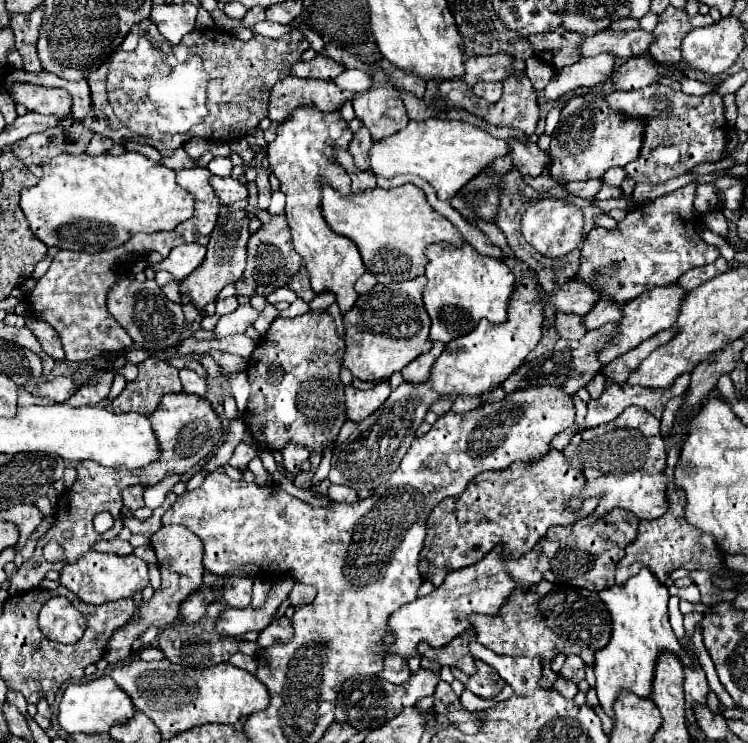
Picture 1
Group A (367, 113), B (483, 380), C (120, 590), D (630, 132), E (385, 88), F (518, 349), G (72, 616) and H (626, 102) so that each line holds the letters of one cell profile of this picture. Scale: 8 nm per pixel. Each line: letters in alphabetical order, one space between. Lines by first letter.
A E
B F
C
D
G
H

